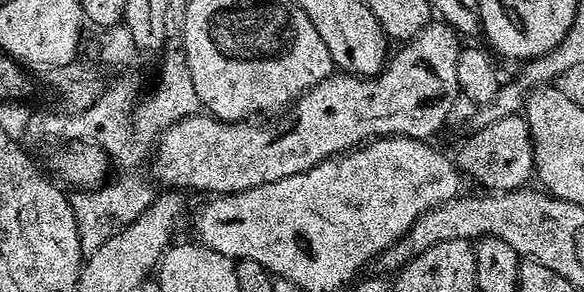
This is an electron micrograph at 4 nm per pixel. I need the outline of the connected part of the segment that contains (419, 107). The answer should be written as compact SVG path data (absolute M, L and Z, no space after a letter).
M432 21L426 25L424 30L416 34L410 40L407 40L403 47L395 56L389 58L386 66L373 77L363 77L357 75L347 75L345 72L335 72L324 81L318 82L315 87L308 89L302 96L292 104L289 108L288 116L290 119L279 118L277 121L227 121L225 119L215 119L209 113L201 113L198 115L186 116L182 120L177 120L172 126L164 129L156 146L153 148L154 164L151 165L150 171L155 184L163 183L163 188L177 189L179 192L186 191L211 191L211 196L235 195L238 191L247 191L256 185L264 185L272 181L280 181L284 177L292 177L296 173L304 173L308 169L312 169L316 165L320 165L324 160L333 155L342 154L348 150L361 146L365 142L369 142L376 138L386 138L389 135L408 136L410 139L430 139L434 133L438 132L440 127L445 123L450 115L450 111L454 105L454 101L459 98L460 92L458 82L456 81L456 63L459 60L459 53L462 48L462 41L458 33L450 24L441 21Z

